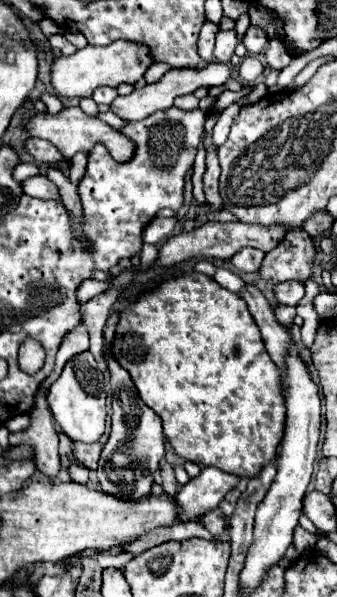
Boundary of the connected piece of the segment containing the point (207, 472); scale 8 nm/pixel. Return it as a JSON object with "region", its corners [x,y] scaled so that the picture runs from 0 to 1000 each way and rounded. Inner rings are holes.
{"region":[[[599,784],[588,801],[570,801],[516,831],[534,844],[534,874],[564,874],[582,864],[641,851],[653,838],[706,811],[706,797],[653,791],[647,784]]]}

